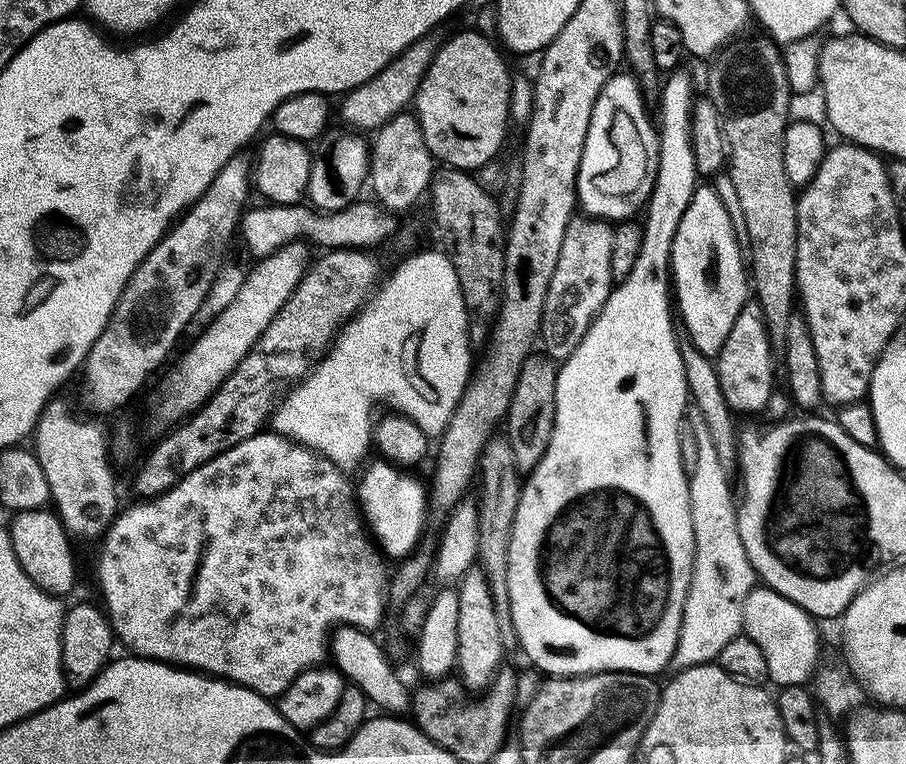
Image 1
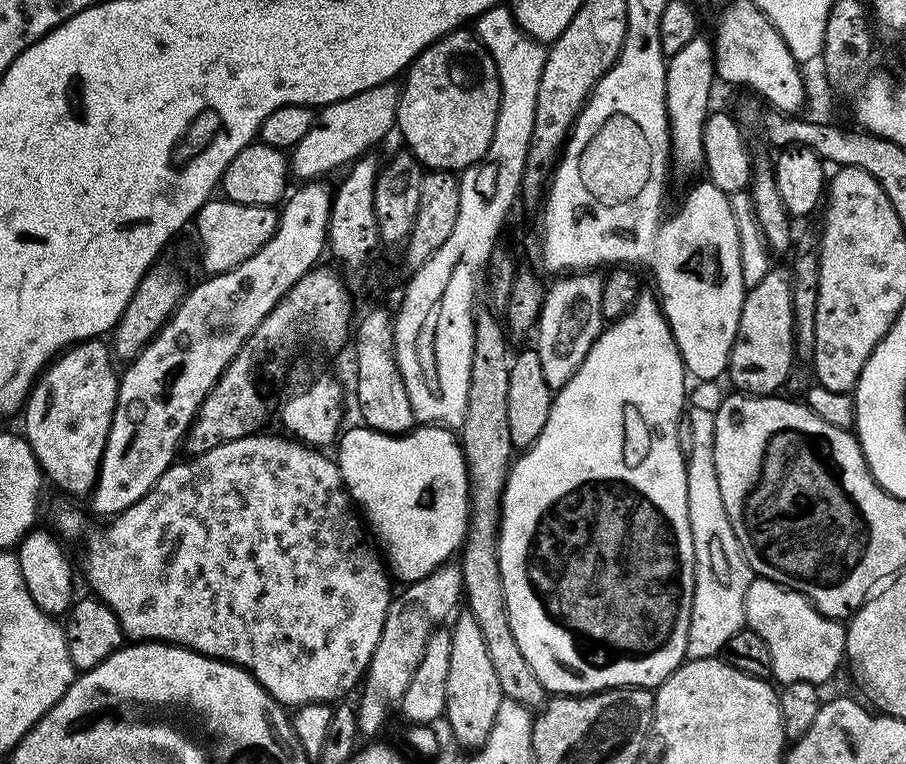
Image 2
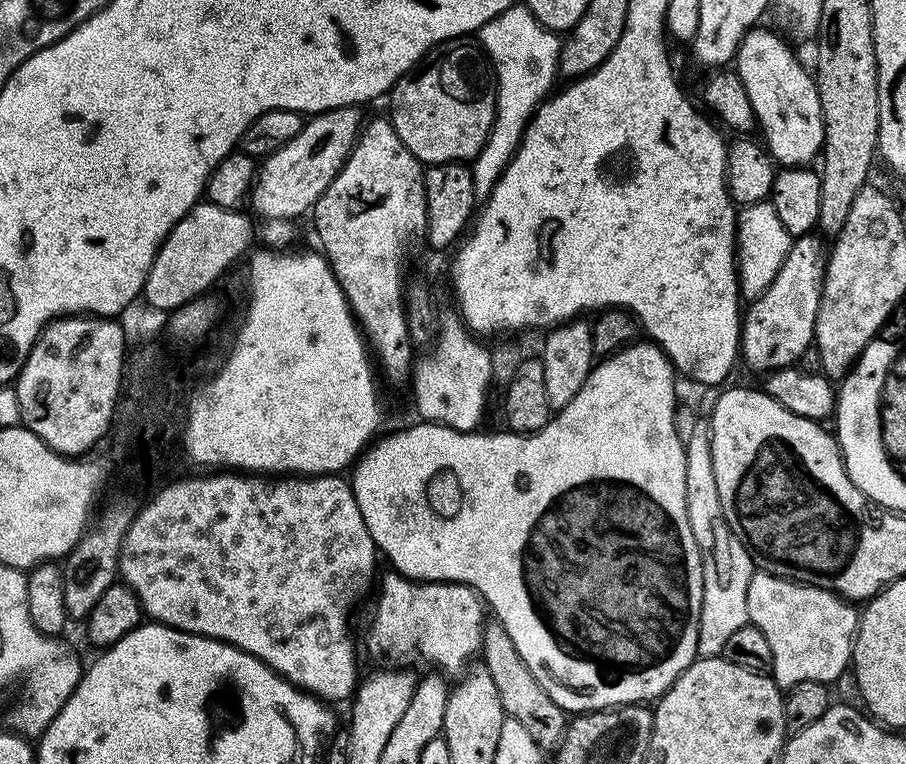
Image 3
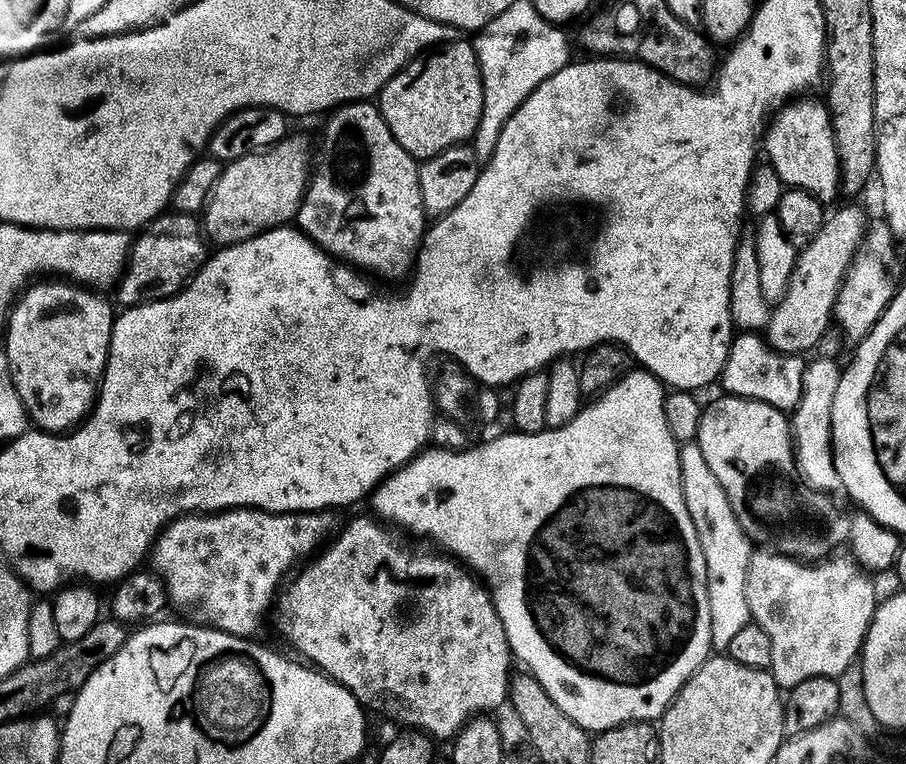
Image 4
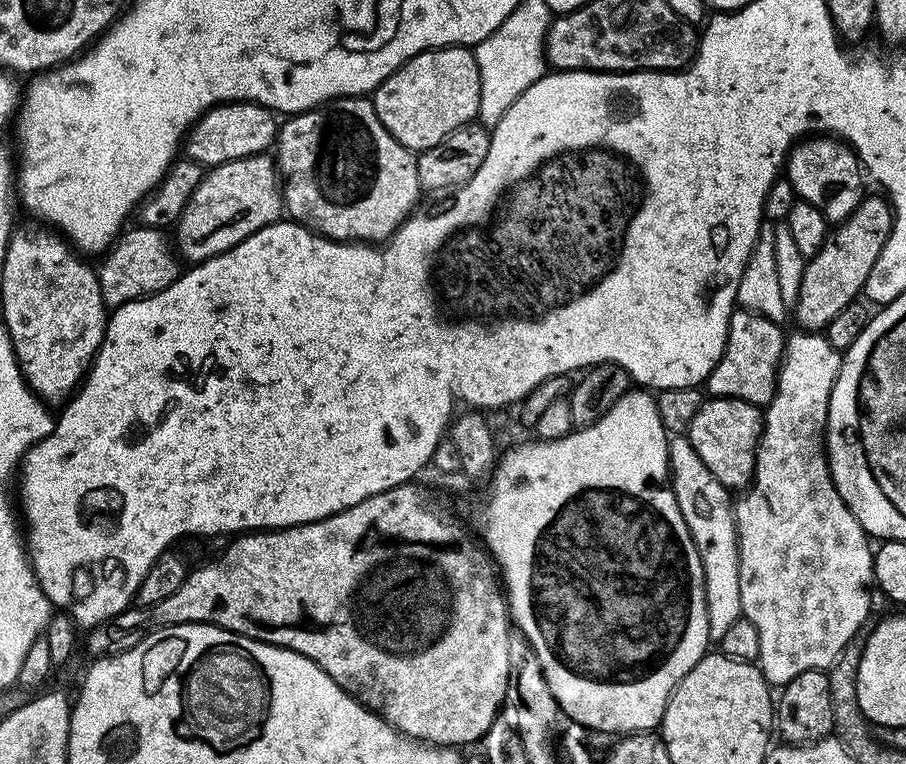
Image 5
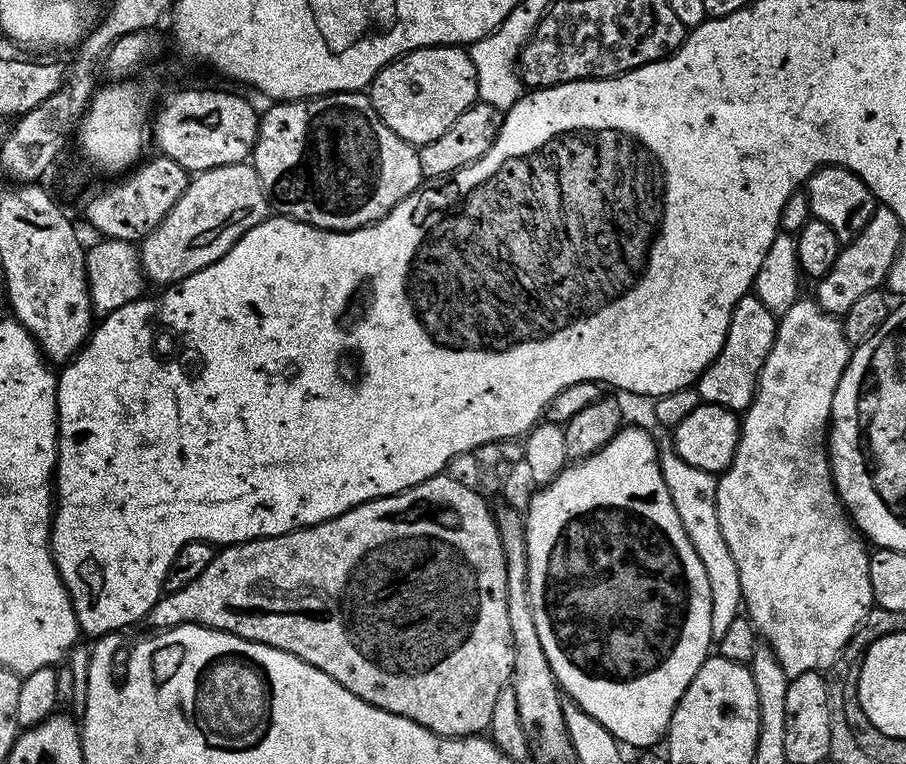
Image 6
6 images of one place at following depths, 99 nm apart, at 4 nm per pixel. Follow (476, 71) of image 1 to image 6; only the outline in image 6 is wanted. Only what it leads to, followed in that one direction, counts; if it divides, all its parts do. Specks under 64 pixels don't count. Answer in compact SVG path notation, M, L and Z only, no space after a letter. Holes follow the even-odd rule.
M460 46L419 48L392 60L372 79L370 99L378 118L398 138L419 146L454 126L454 118L477 103L478 82L471 55Z

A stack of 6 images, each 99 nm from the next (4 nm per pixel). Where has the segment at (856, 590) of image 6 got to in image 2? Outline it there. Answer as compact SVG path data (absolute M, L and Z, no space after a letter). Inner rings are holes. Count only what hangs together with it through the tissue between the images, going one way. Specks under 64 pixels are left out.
M763 578L753 579L746 590L746 602L744 603L744 618L747 627L758 633L766 642L772 659L772 676L780 679L781 685L793 684L799 680L805 680L817 686L831 678L839 666L840 660L846 656L846 628L839 620L828 620L812 605L808 597L792 588L784 588L772 580Z

